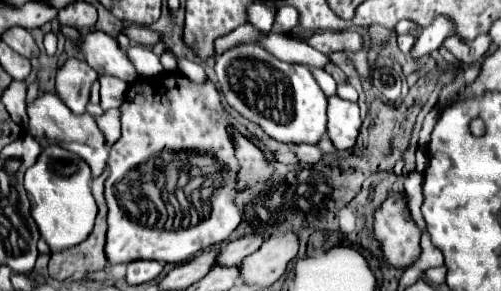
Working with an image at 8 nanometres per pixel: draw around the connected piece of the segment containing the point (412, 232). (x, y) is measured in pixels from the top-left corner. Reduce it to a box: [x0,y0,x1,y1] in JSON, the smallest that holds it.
[373,191,421,269]

